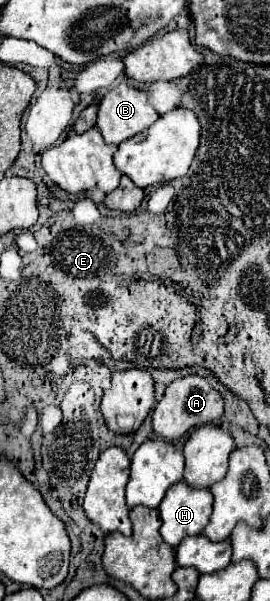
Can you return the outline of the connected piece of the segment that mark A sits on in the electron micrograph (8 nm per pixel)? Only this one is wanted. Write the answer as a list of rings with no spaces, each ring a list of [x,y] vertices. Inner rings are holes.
[[[190,374],[184,378],[178,378],[168,384],[162,400],[156,404],[152,414],[152,428],[158,438],[164,438],[168,442],[176,442],[188,428],[196,428],[202,424],[210,424],[216,418],[220,418],[224,412],[224,398],[218,390],[214,390],[204,376]]]

